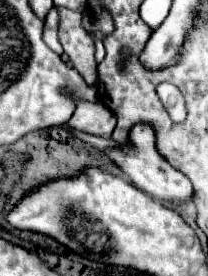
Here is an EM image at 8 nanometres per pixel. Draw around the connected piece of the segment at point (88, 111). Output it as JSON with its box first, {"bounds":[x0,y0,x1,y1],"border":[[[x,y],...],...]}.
{"bounds":[67,102,116,137],"border":[[[79,102],[75,114],[67,122],[67,128],[95,136],[110,137],[116,123],[115,114],[101,102]]]}

